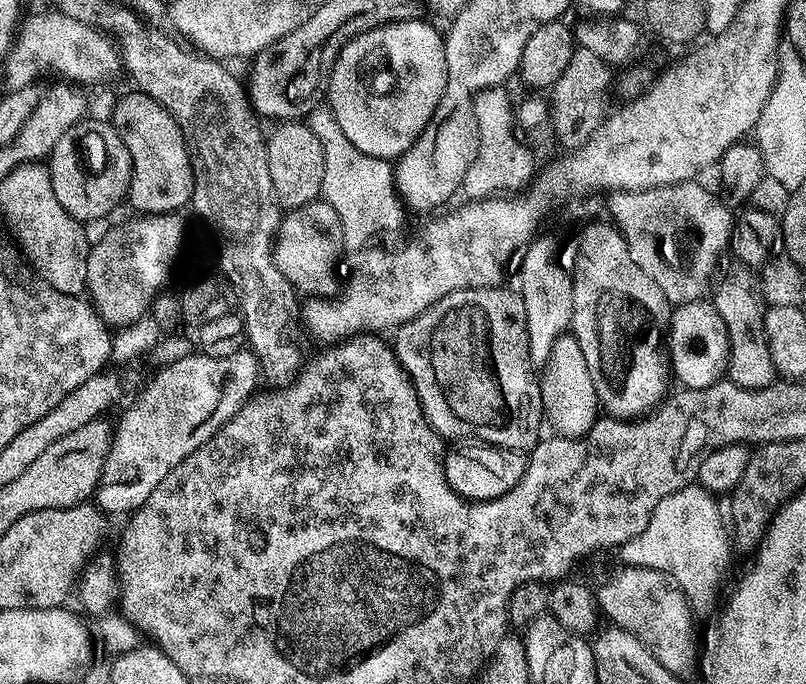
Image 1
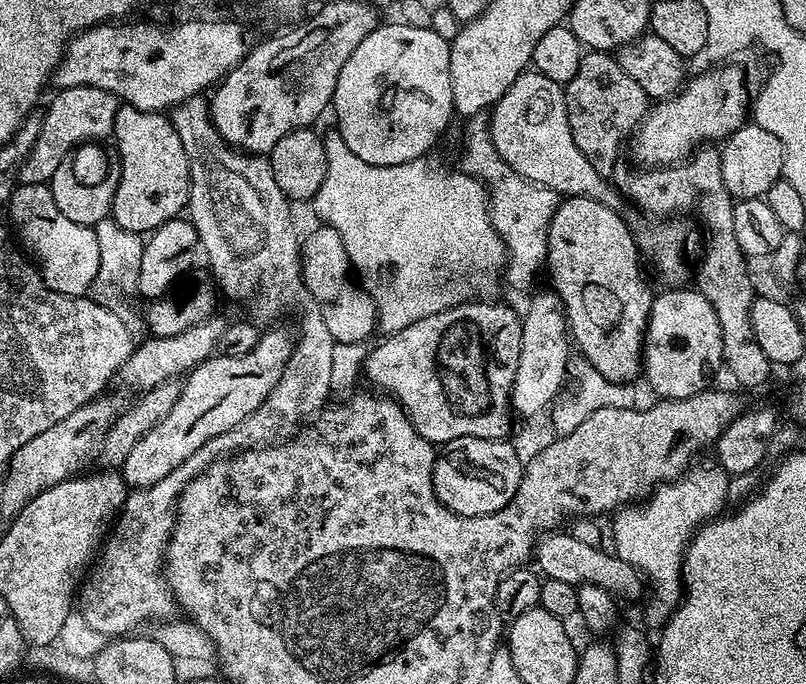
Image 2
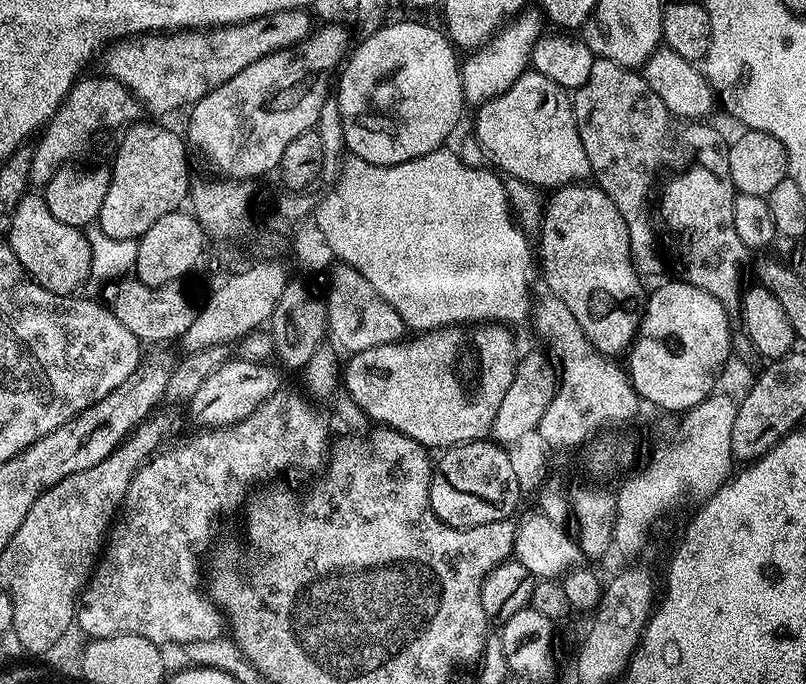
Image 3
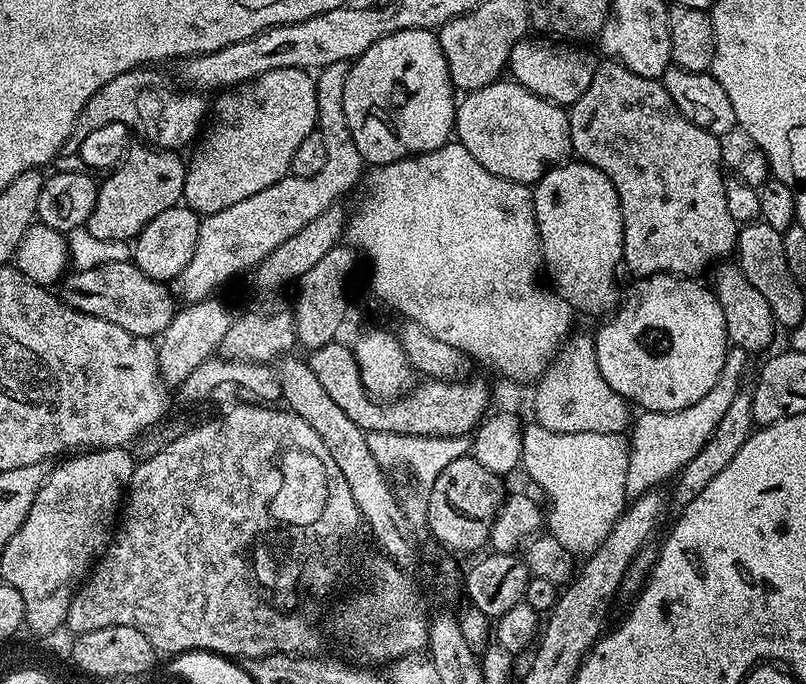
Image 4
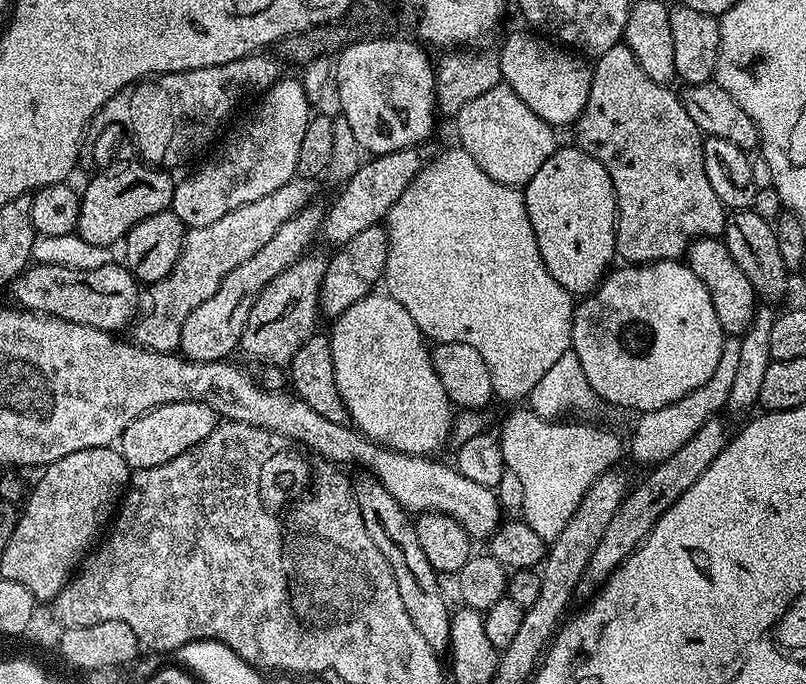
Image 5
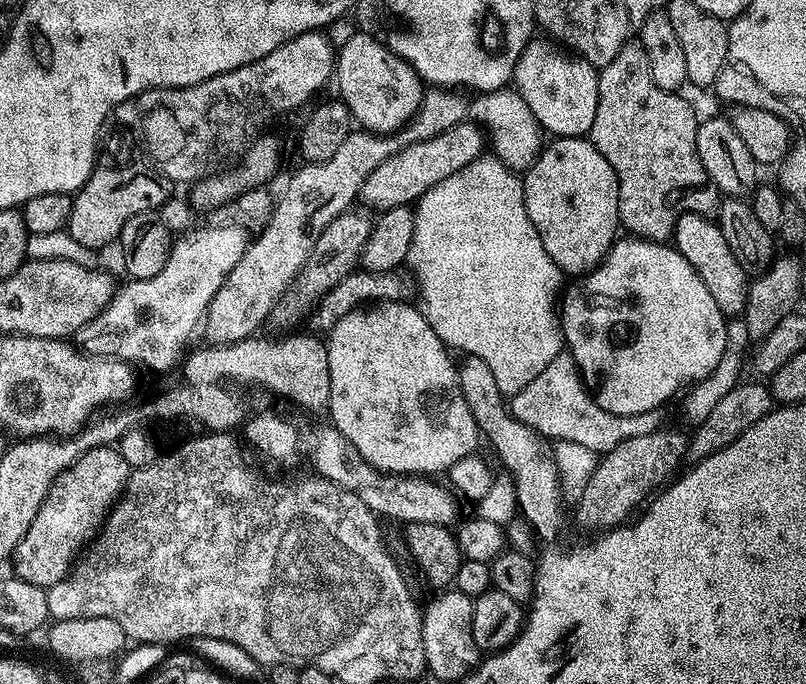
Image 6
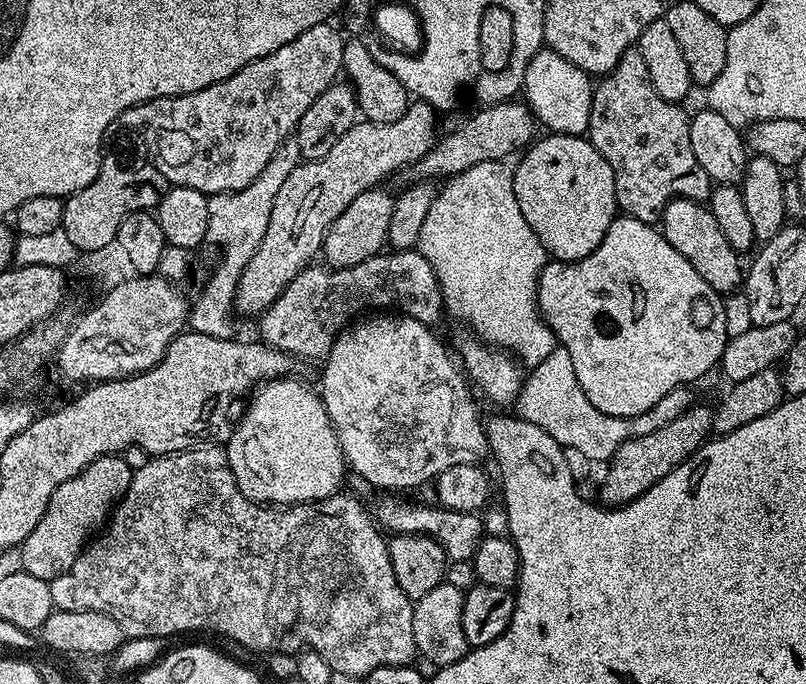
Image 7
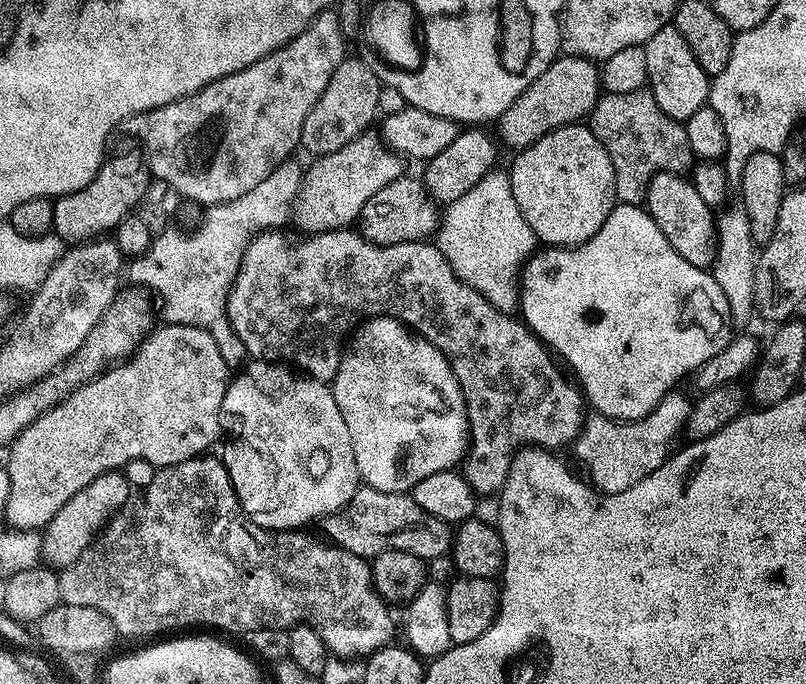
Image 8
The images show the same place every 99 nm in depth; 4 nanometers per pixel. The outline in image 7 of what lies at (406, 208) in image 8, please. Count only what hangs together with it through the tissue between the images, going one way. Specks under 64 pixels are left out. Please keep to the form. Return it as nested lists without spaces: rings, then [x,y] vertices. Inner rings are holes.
[[[377,186],[358,194],[332,225],[326,230],[322,260],[330,268],[349,268],[358,266],[358,262],[366,262],[371,256],[379,256],[388,244],[390,216],[394,214],[396,201],[393,193],[383,192],[383,187]]]

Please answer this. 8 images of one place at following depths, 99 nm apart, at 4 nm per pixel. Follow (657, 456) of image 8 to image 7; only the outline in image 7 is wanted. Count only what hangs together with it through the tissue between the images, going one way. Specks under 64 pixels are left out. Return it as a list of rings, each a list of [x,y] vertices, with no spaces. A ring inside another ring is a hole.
[[[557,346],[547,358],[538,362],[536,368],[531,369],[525,375],[524,384],[516,395],[514,405],[515,415],[526,422],[534,422],[534,426],[542,426],[554,442],[558,442],[561,448],[577,452],[588,460],[601,460],[607,462],[630,438],[642,438],[642,434],[651,434],[653,430],[662,430],[662,426],[670,426],[674,418],[678,418],[687,408],[694,403],[693,389],[685,386],[670,390],[646,410],[637,416],[611,416],[602,414],[586,394],[582,394],[582,386],[578,386],[578,374],[574,374],[574,361],[566,350]]]

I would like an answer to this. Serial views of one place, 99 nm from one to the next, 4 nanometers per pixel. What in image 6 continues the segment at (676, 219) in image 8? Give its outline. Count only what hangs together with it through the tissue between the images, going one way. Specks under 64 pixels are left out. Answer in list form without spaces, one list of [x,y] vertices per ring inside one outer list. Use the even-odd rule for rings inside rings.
[[[683,212],[677,218],[670,240],[682,258],[694,266],[698,278],[702,278],[706,290],[710,290],[710,295],[714,297],[718,310],[722,310],[725,317],[739,317],[746,306],[750,274],[738,263],[738,258],[734,258],[719,223],[702,213]]]

